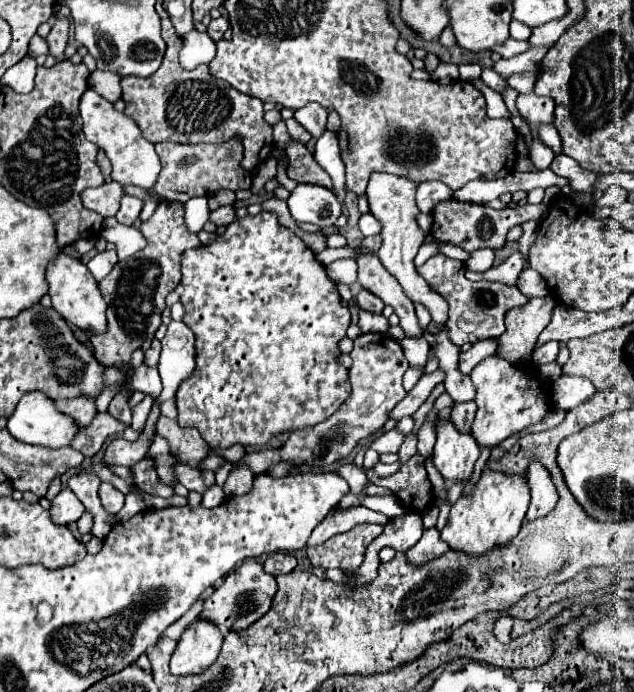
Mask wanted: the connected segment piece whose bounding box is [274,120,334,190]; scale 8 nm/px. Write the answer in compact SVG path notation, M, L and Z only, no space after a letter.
M284 120L274 124L274 142L276 146L284 146L288 154L288 178L304 184L318 184L328 190L334 190L330 176L318 166L314 156L306 150L304 144L292 142L286 132Z

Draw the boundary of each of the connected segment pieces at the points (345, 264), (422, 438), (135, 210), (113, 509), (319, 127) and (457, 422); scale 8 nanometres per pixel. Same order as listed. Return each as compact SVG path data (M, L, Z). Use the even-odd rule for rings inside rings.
M334 260L326 266L328 276L336 284L354 284L358 280L358 264L356 260Z
M422 426L422 430L418 432L418 454L422 454L422 458L428 460L434 450L434 442L436 442L434 426Z
M124 194L124 198L122 198L122 206L120 206L118 214L116 214L118 222L122 222L122 224L126 224L126 226L132 226L132 222L140 216L142 204L144 204L144 202L142 202L140 198L126 196L126 194Z
M109 482L101 483L98 494L100 500L102 500L102 506L104 506L110 514L118 514L120 508L124 506L124 494Z
M310 102L310 104L306 104L304 108L296 110L296 112L294 112L294 118L310 132L310 136L312 136L314 140L318 140L318 138L324 134L324 130L326 130L328 110L322 108L320 104L316 104L316 102Z
M464 402L464 404L454 404L454 410L450 414L450 420L454 422L454 428L460 432L470 432L470 426L474 422L476 414L476 404L474 402Z

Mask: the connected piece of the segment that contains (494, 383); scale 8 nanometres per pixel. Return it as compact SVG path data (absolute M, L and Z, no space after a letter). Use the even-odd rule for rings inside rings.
M498 356L484 358L474 370L472 370L472 382L480 396L486 394L486 426L472 426L474 440L480 448L494 448L508 436L536 424L542 420L546 412L550 412L552 402L548 398L548 384L546 380L540 382L538 374L532 370L514 368L506 360ZM550 402L550 406L548 406Z

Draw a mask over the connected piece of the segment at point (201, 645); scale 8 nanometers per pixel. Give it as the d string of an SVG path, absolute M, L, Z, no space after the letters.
M194 620L172 654L170 672L174 676L202 674L216 662L222 642L224 638L214 624Z

